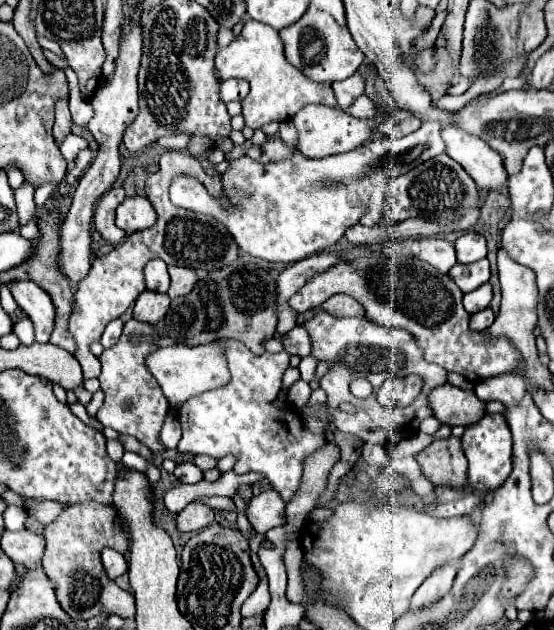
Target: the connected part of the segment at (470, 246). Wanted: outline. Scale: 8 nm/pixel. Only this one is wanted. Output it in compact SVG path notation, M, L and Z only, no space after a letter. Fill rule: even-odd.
M466 232L464 236L460 236L456 240L456 256L458 262L462 264L470 264L476 260L482 260L486 256L486 240L484 236L476 234L476 232Z

